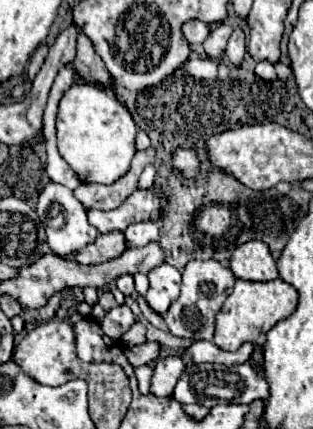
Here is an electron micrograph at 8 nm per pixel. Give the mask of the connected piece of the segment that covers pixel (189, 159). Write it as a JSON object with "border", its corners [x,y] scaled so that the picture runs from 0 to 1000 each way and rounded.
{"border":[[[569,345],[569,350],[556,350],[550,373],[556,373],[556,387],[562,387],[569,396],[588,401],[594,415],[626,410],[626,396],[633,396],[633,368],[626,368],[620,354],[588,350],[588,345]]]}

